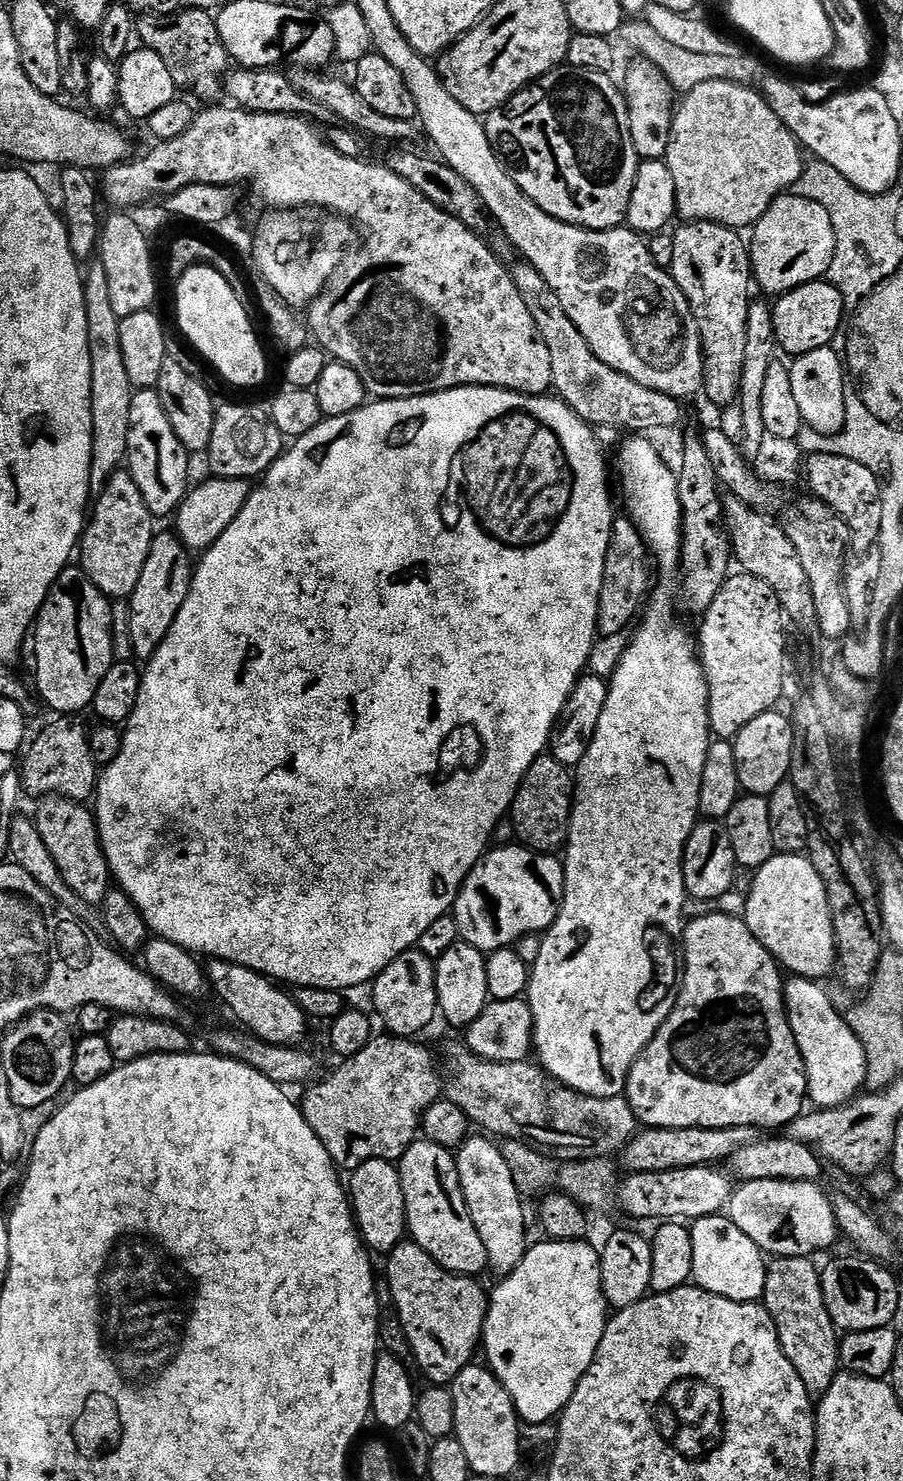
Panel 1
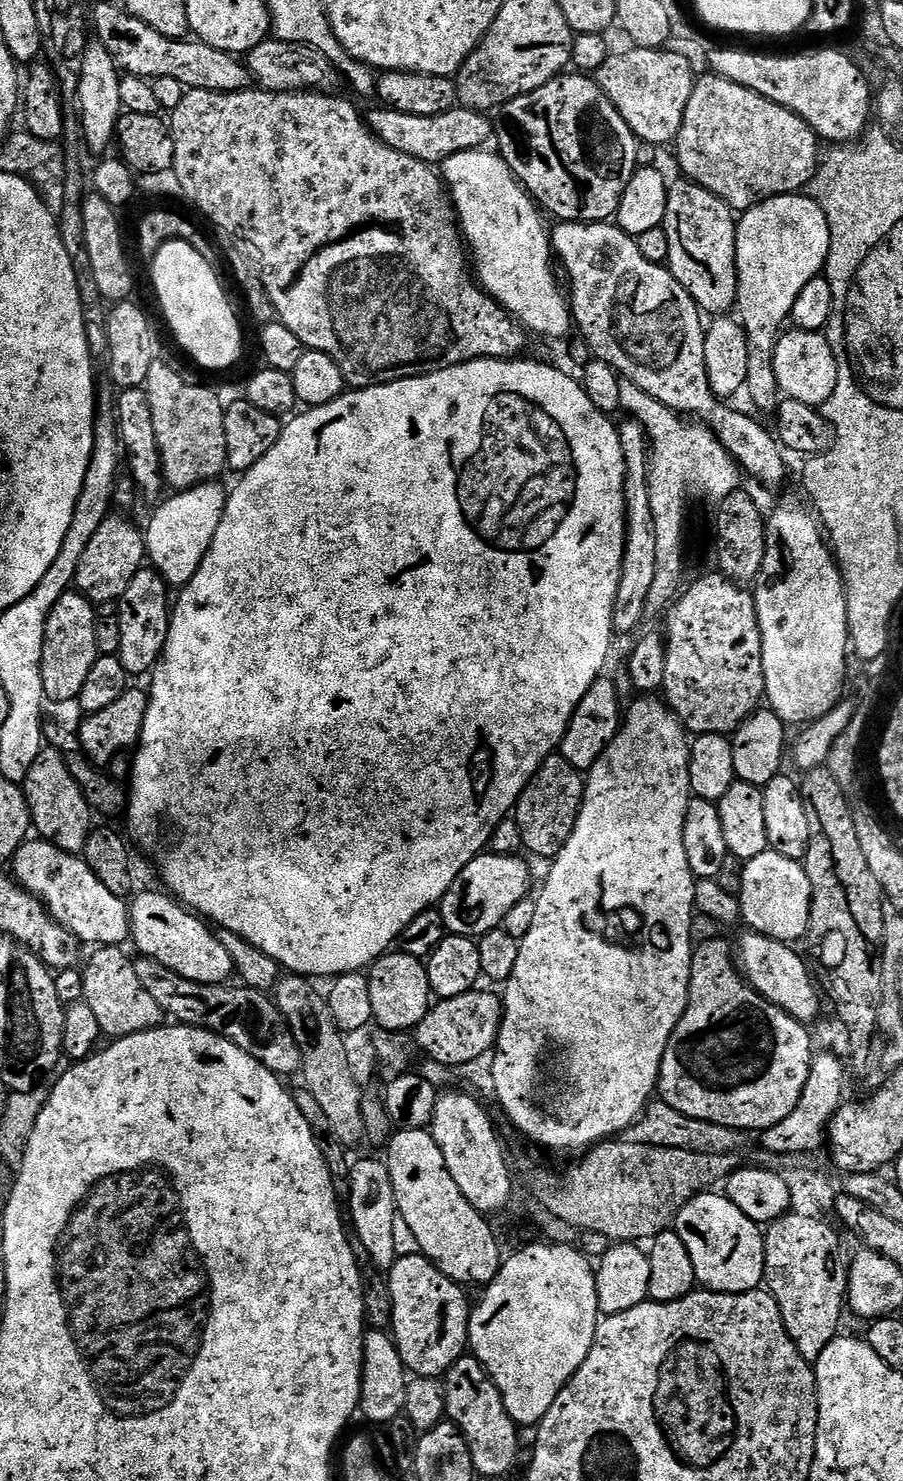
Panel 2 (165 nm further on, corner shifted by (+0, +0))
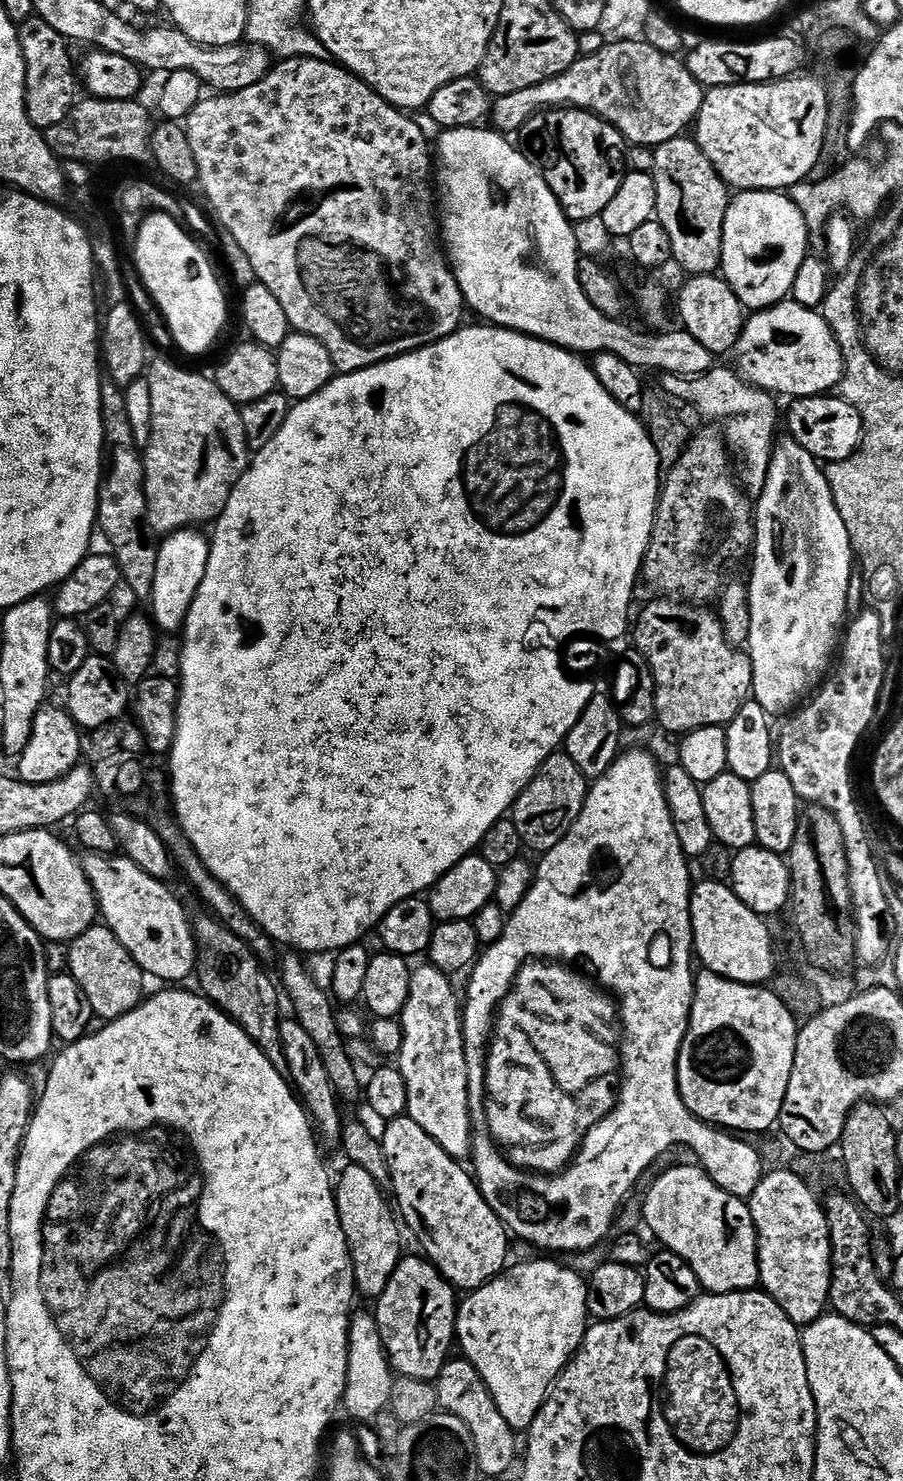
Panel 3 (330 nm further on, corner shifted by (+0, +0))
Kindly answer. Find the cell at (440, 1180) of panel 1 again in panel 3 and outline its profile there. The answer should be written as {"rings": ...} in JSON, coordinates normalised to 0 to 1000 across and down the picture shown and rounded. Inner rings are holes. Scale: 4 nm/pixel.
{"rings":[[[451,752],[440,756],[429,757],[426,762],[430,762],[425,767],[423,766],[423,773],[434,793],[436,813],[445,824],[447,820],[446,826],[452,826],[457,833],[465,837],[465,840],[470,842],[468,847],[477,851],[493,864],[506,870],[526,871],[535,867],[542,867],[559,858],[564,853],[565,833],[538,812],[524,792],[519,789],[517,791],[511,784],[494,779],[494,777],[489,777],[489,774],[485,774],[485,771],[481,771],[481,768],[476,768],[476,766],[472,766],[472,763],[467,763],[467,760],[463,760],[463,758],[455,756]]]}

